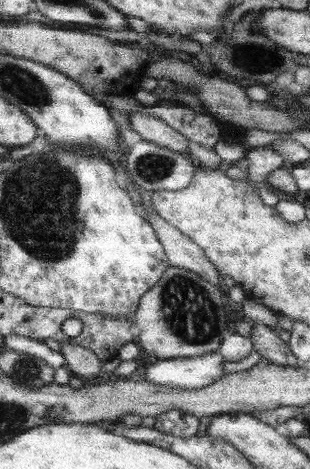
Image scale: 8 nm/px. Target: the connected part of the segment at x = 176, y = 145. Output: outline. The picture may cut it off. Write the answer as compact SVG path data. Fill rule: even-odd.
M138 110L129 112L129 118L132 129L141 136L142 140L172 149L174 153L180 153L180 155L190 154L188 139L163 119Z

